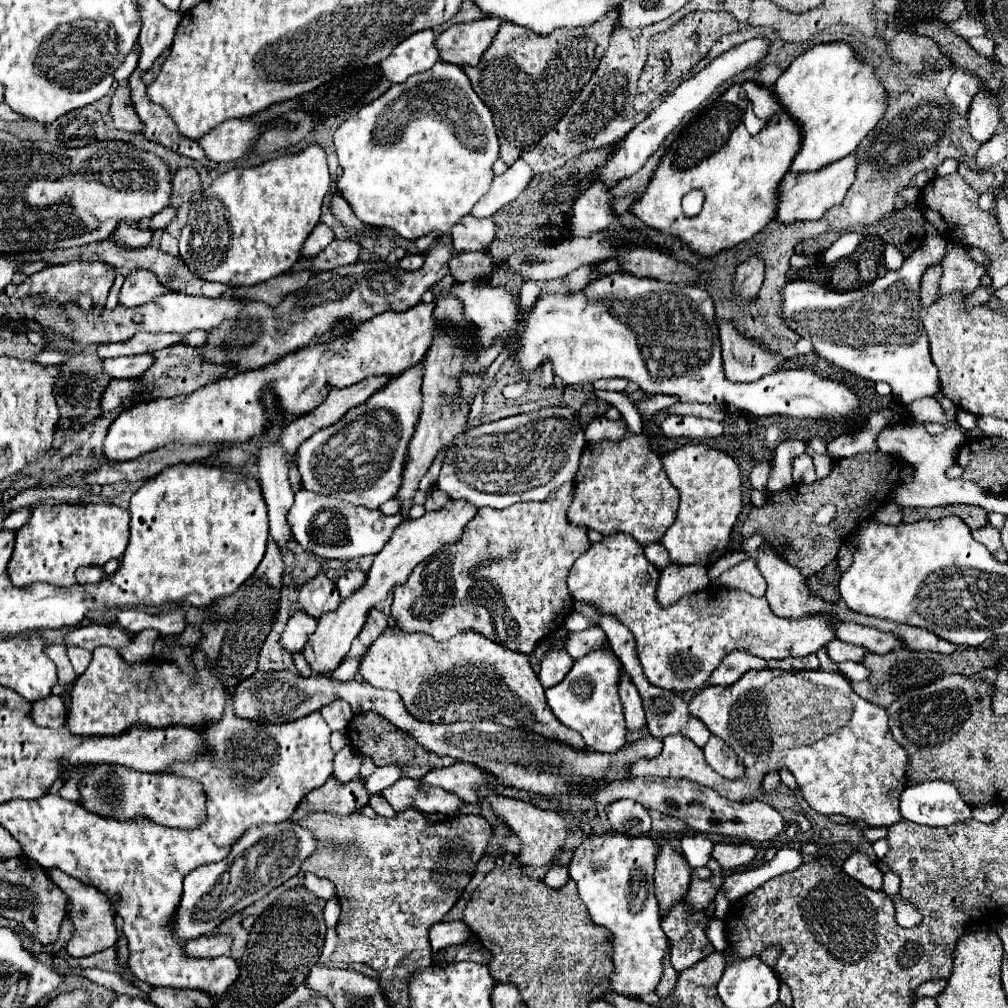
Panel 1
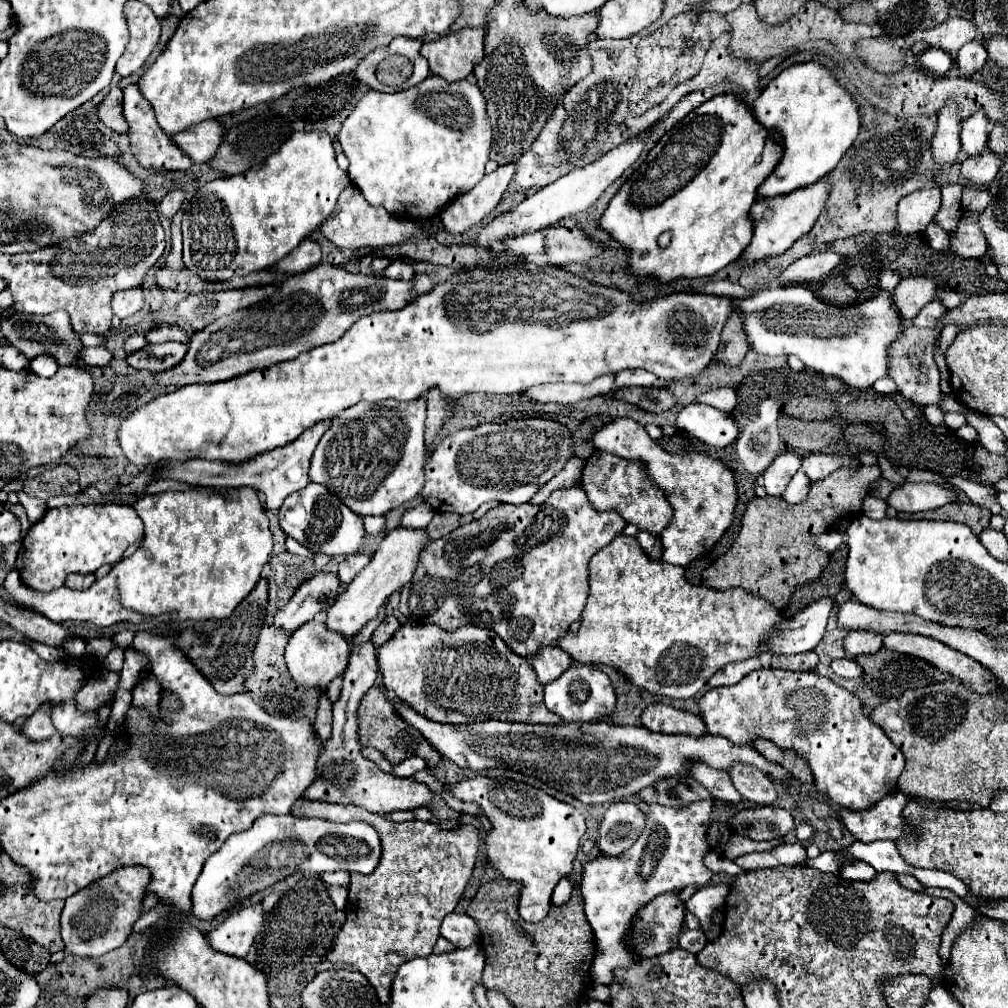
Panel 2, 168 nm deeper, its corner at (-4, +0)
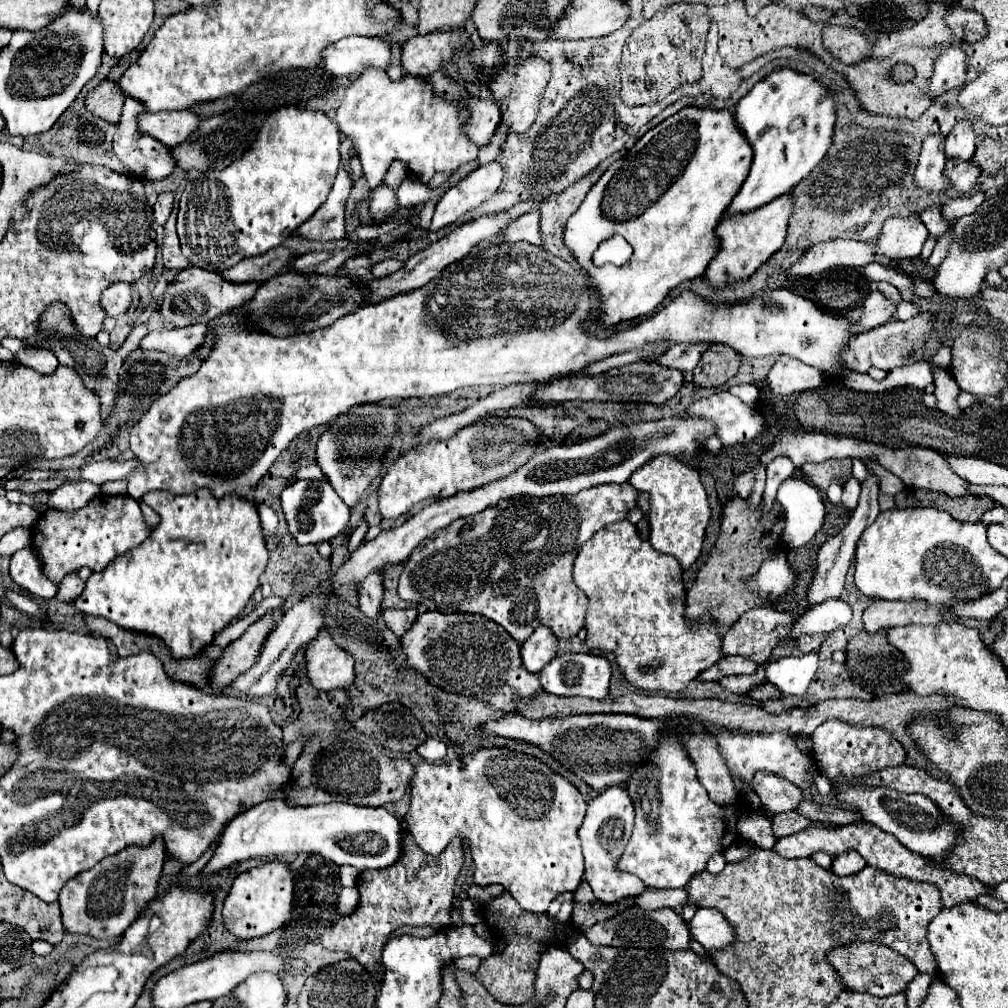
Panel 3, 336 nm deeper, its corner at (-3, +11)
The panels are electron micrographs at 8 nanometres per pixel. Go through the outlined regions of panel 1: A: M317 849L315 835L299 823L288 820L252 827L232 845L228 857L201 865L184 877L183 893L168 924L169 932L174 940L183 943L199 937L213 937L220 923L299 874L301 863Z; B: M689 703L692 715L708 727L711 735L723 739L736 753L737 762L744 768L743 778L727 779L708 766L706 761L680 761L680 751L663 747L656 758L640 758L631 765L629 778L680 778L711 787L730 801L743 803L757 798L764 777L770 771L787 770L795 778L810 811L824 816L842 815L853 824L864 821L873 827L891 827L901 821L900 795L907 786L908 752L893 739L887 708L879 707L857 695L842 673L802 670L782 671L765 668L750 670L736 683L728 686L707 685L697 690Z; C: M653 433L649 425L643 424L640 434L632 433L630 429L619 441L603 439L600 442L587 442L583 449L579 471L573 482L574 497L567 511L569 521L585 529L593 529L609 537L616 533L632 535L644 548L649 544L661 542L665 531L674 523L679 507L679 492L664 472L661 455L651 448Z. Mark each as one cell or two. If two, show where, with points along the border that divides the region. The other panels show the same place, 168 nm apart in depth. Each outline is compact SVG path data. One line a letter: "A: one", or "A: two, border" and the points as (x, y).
A: one
B: one
C: one

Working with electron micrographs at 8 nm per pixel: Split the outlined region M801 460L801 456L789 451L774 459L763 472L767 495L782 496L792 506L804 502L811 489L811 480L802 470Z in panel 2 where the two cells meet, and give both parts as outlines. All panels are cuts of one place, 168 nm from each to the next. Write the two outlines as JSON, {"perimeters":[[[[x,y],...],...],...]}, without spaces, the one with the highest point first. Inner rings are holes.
{"perimeters":[[[[789,451],[774,459],[763,472],[767,495],[782,496],[792,476],[801,468],[801,460],[801,456]]],[[[802,468],[798,469],[797,473],[792,476],[786,490],[782,494],[786,503],[794,506],[797,503],[804,502],[811,489],[811,480]]]]}

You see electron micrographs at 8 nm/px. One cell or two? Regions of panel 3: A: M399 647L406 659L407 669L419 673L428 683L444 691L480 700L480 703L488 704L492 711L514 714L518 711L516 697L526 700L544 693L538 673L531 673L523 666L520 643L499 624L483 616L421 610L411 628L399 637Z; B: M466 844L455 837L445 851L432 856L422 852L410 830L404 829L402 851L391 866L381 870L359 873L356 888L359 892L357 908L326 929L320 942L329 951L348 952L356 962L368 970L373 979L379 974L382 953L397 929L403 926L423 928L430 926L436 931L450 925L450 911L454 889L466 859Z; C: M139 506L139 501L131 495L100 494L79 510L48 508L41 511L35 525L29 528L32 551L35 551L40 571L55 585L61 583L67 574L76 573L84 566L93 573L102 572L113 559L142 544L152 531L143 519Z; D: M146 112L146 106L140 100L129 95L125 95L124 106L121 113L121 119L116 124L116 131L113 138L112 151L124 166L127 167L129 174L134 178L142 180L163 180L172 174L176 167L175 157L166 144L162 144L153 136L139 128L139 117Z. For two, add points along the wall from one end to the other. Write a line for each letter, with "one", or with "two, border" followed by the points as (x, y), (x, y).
A: one
B: one
C: one
D: one

